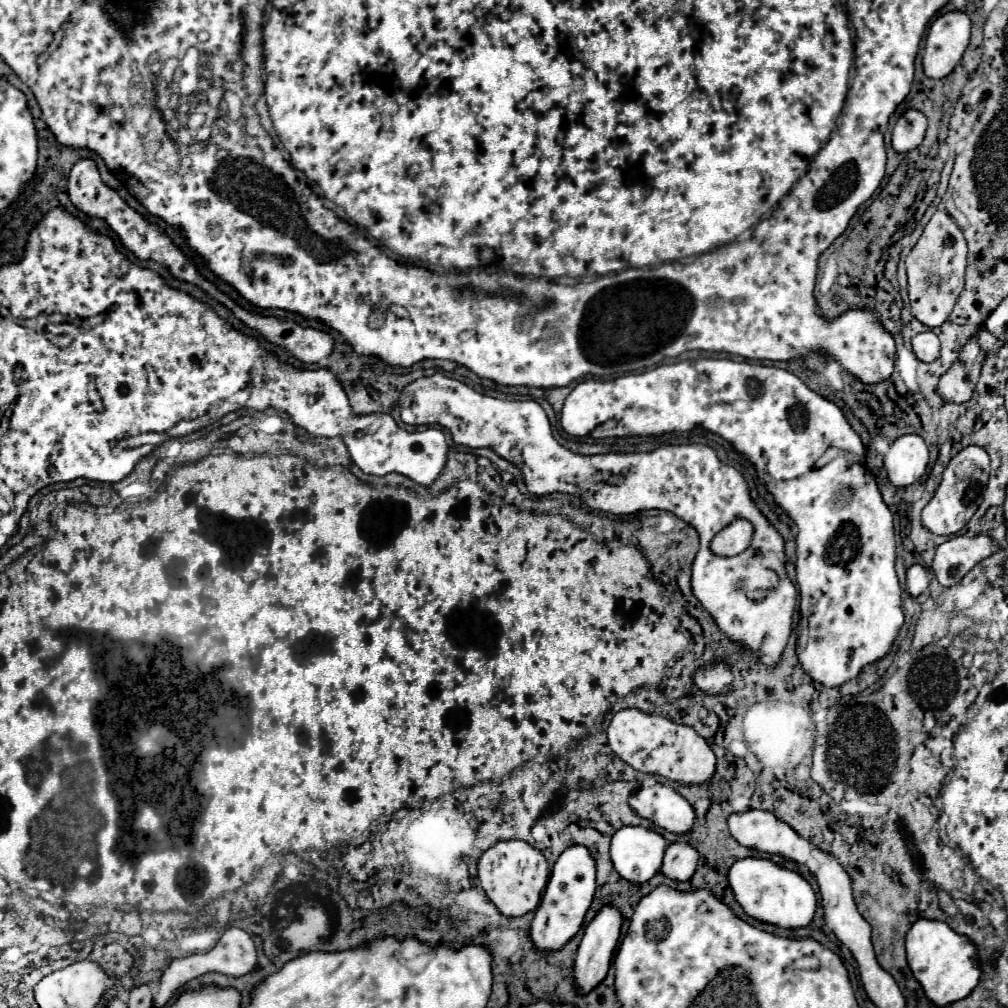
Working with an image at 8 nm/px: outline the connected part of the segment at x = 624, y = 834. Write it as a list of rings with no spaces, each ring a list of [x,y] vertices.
[[[622,827],[614,833],[610,857],[616,873],[630,883],[646,883],[662,865],[668,843],[644,827]]]

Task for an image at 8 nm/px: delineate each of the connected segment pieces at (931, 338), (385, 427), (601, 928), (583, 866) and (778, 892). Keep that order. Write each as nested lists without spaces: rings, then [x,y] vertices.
[[[932,331],[918,333],[916,337],[912,337],[912,349],[920,361],[932,363],[940,355],[940,341]]]
[[[382,413],[356,415],[356,419],[360,419],[358,429],[364,427],[364,435],[362,435],[364,441],[360,441],[358,447],[350,445],[346,449],[354,465],[358,465],[364,473],[370,473],[370,475],[400,473],[420,485],[432,485],[438,479],[438,475],[444,471],[450,445],[442,429],[426,429],[426,431],[408,433],[400,429],[390,415],[382,415]]]
[[[604,907],[586,927],[580,947],[578,947],[578,953],[576,953],[576,959],[574,959],[574,989],[578,995],[590,993],[594,987],[598,987],[604,981],[610,961],[612,961],[612,955],[614,955],[614,949],[618,945],[620,927],[622,927],[622,919],[614,907]]]
[[[582,845],[568,847],[556,861],[542,901],[530,923],[530,937],[540,953],[562,949],[582,927],[584,915],[592,903],[596,891],[596,865],[588,849]]]
[[[740,859],[732,865],[728,873],[728,883],[734,893],[736,903],[744,909],[744,913],[760,923],[776,925],[782,929],[802,929],[812,923],[816,911],[816,895],[810,883],[788,869],[774,865],[768,859]]]

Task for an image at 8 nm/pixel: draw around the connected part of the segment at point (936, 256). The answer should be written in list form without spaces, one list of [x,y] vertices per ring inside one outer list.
[[[936,211],[930,223],[924,227],[922,237],[906,257],[910,311],[920,323],[928,327],[938,327],[948,319],[954,303],[964,291],[966,265],[968,243],[964,239],[964,233],[960,231],[960,227],[956,227],[954,219],[946,211]]]

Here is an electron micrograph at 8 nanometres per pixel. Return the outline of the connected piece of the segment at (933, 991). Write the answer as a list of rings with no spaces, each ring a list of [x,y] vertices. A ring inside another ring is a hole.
[[[918,919],[906,935],[906,953],[914,979],[922,985],[928,999],[936,999],[938,1007],[966,999],[980,981],[980,965],[976,961],[974,945],[942,921]]]

